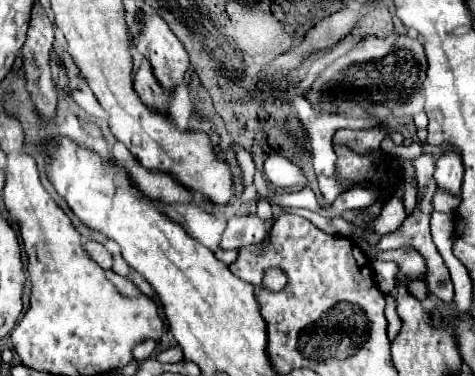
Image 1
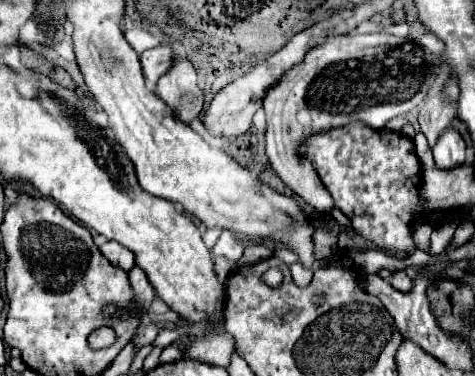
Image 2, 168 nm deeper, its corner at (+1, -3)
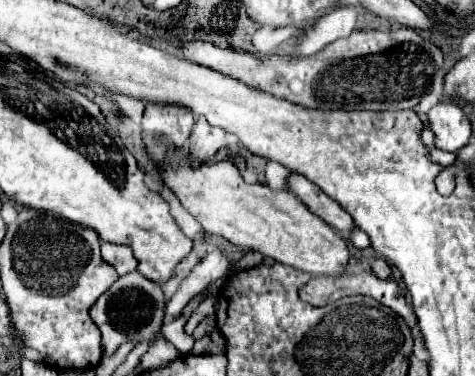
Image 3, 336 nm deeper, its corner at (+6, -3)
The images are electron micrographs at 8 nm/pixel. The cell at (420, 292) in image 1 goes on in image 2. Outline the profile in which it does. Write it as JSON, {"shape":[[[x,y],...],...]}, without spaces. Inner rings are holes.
{"shape":[[[397,271],[397,273],[393,273],[393,277],[389,279],[389,283],[391,283],[397,291],[403,291],[403,293],[407,293],[407,291],[413,289],[413,281],[407,277],[405,271]]]}

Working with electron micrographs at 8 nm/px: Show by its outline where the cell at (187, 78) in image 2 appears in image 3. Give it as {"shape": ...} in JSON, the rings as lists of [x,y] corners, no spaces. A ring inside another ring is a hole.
{"shape":[[[146,103],[142,119],[142,143],[146,155],[154,163],[166,159],[166,151],[182,149],[192,133],[194,119],[182,107],[166,107],[160,103]]]}

